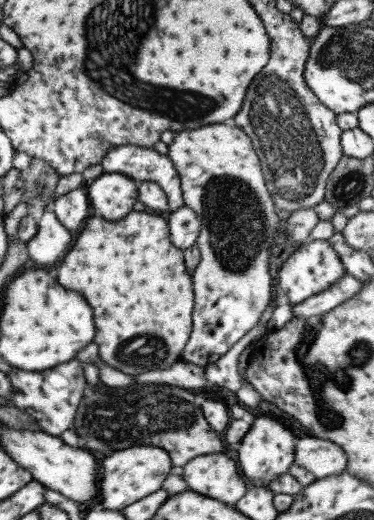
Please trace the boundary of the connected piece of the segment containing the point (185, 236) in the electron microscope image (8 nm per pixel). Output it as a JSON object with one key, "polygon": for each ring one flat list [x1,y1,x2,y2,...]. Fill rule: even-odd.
{"polygon":[[183,205,172,211,167,217,167,225,169,225,169,239,177,249,183,250,196,243,200,221,189,207]]}

